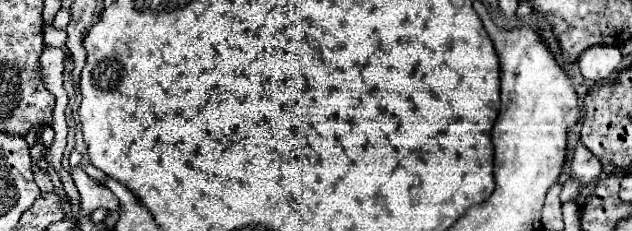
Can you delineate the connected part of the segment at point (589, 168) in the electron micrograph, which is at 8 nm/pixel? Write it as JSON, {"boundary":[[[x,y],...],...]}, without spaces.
{"boundary":[[[578,142],[574,146],[574,156],[572,156],[572,164],[570,164],[570,180],[580,182],[582,187],[587,186],[602,171],[598,158],[594,158],[586,146],[582,146],[582,142]]]}

